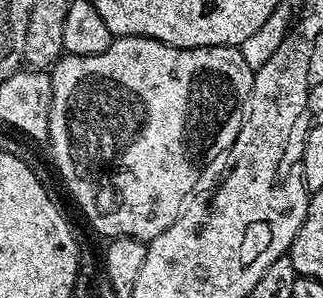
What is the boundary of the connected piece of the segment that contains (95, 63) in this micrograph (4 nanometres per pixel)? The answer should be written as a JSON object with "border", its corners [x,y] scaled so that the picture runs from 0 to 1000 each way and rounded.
{"border":[[[402,114],[362,124],[316,174],[300,181],[214,181],[158,225],[161,252],[161,346],[149,393],[146,473],[161,477],[161,530],[211,621],[229,674],[248,688],[254,715],[272,728],[272,745],[310,785],[331,792],[387,792],[467,805],[483,799],[539,752],[548,715],[570,701],[573,678],[622,621],[635,594],[632,567],[656,540],[678,534],[724,483],[755,399],[755,362],[780,305],[783,225],[768,225],[755,198],[752,164],[728,154],[529,154],[495,141],[486,128],[458,128],[443,114]]]}

